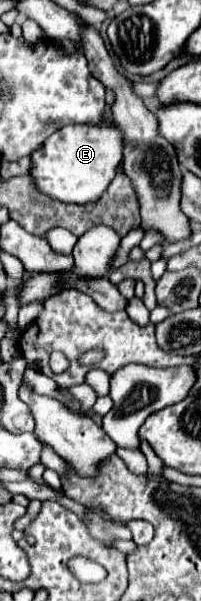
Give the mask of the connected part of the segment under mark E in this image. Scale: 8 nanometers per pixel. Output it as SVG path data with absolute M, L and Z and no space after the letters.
M107 107L101 123L83 123L83 125L67 125L55 131L41 149L31 153L33 169L31 177L35 179L41 193L63 201L63 203L91 203L101 197L101 193L109 187L113 177L117 175L117 167L123 161L125 137L119 125L113 121L111 109Z

